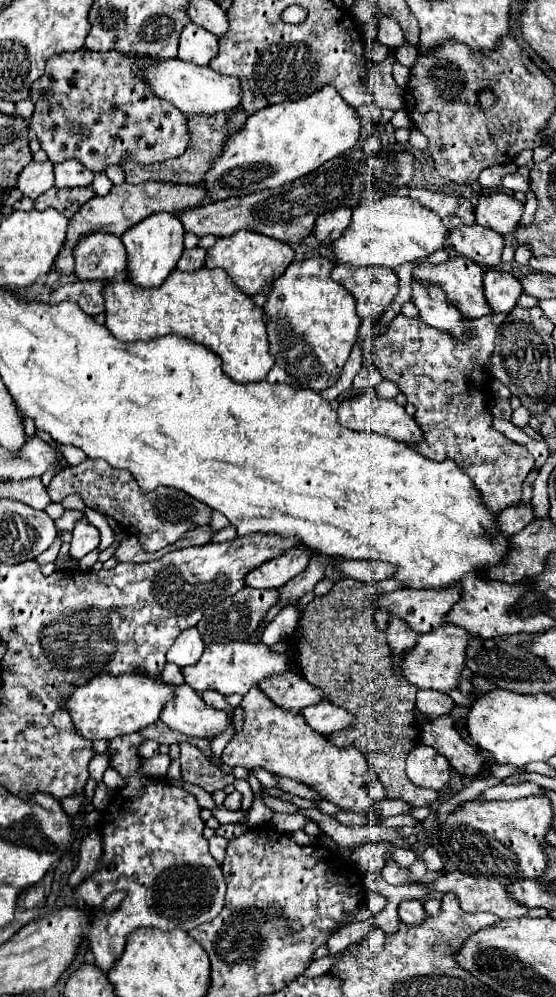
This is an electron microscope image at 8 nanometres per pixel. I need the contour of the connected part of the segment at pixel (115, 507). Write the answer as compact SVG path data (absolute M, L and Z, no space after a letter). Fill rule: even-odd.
M93 458L83 460L79 466L69 466L61 470L47 486L47 492L53 502L61 502L67 494L79 494L89 508L107 512L117 522L121 522L127 530L131 530L141 540L147 552L161 550L177 542L187 530L209 524L213 512L207 504L175 488L159 486L153 492L143 492L137 480L129 476L129 472L121 472L105 464L105 460L93 460Z

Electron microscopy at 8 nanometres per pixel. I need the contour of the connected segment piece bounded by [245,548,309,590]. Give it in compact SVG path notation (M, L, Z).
M307 548L291 550L275 560L265 562L263 566L255 568L253 572L249 572L245 576L245 584L251 588L261 588L261 590L281 588L293 576L301 574L307 568L307 564L309 564L309 550Z

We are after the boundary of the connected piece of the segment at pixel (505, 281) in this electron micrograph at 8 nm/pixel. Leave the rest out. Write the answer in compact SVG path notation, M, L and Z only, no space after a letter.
M487 270L483 274L485 298L493 312L511 312L521 296L521 284L515 276L501 270Z

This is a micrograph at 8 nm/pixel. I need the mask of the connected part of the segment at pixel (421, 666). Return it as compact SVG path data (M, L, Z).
M443 624L433 632L421 634L417 640L417 646L403 656L405 678L421 690L437 690L441 694L449 694L451 690L457 690L461 684L461 672L465 666L467 642L469 642L469 634L455 624Z

